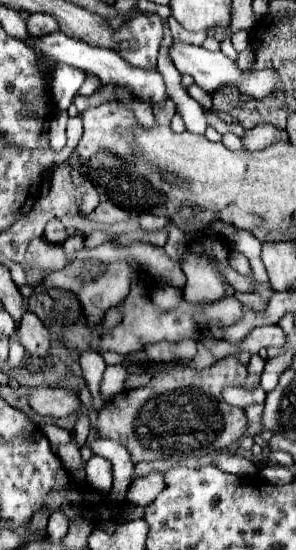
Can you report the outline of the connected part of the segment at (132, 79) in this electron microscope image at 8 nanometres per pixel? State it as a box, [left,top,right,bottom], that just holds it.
[32,32,170,106]

